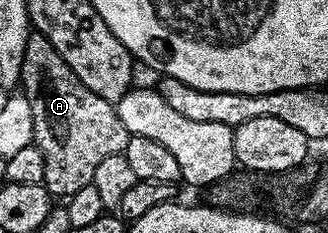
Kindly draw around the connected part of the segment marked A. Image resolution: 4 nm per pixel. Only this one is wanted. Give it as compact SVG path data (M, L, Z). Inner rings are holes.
M31 31L22 55L20 92L28 98L34 123L34 147L44 154L42 183L51 197L69 198L94 182L96 166L104 158L121 156L131 134L120 122L118 109L111 101L100 98L76 78L72 66L60 58L56 46L44 34Z

